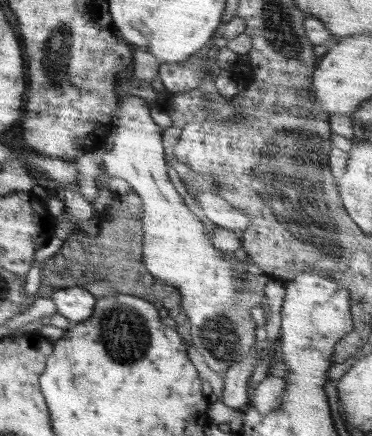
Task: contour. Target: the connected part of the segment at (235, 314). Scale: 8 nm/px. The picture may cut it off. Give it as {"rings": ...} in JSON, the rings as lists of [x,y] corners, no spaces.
{"rings":[[[117,95],[117,104],[115,107],[115,115],[118,117],[118,125],[116,127],[116,136],[114,137],[114,142],[112,145],[110,155],[106,155],[104,157],[104,167],[106,167],[106,179],[108,177],[120,177],[125,179],[132,187],[133,190],[140,196],[142,200],[142,209],[143,209],[143,253],[142,258],[145,261],[146,269],[159,280],[165,281],[168,285],[175,287],[179,291],[180,295],[180,306],[184,308],[187,312],[186,317],[188,317],[188,321],[190,321],[190,335],[192,336],[192,341],[194,347],[196,347],[196,351],[200,353],[200,355],[204,356],[204,361],[208,364],[208,367],[212,369],[212,371],[217,371],[220,373],[226,373],[227,369],[234,365],[244,354],[251,352],[252,350],[256,351],[257,348],[260,348],[260,345],[257,343],[255,337],[255,329],[257,327],[257,323],[252,319],[250,313],[252,313],[252,307],[261,307],[261,301],[266,298],[264,294],[264,287],[266,283],[272,278],[265,271],[262,271],[260,267],[258,267],[252,260],[247,258],[242,265],[238,263],[234,254],[223,254],[222,252],[217,251],[212,245],[212,239],[206,238],[206,230],[204,230],[204,224],[202,224],[202,220],[192,212],[184,204],[184,200],[174,188],[172,182],[170,182],[170,178],[168,178],[168,167],[165,155],[163,154],[163,139],[160,126],[158,126],[154,120],[150,117],[150,105],[146,102],[146,100],[135,97],[132,95]]]}

